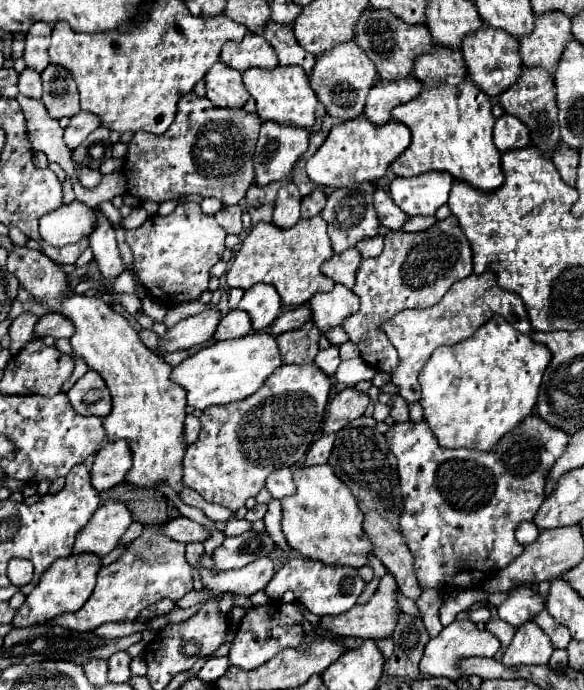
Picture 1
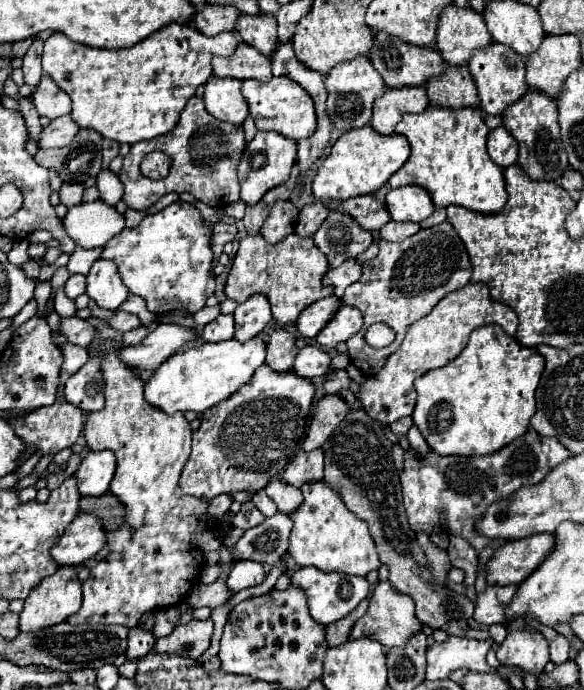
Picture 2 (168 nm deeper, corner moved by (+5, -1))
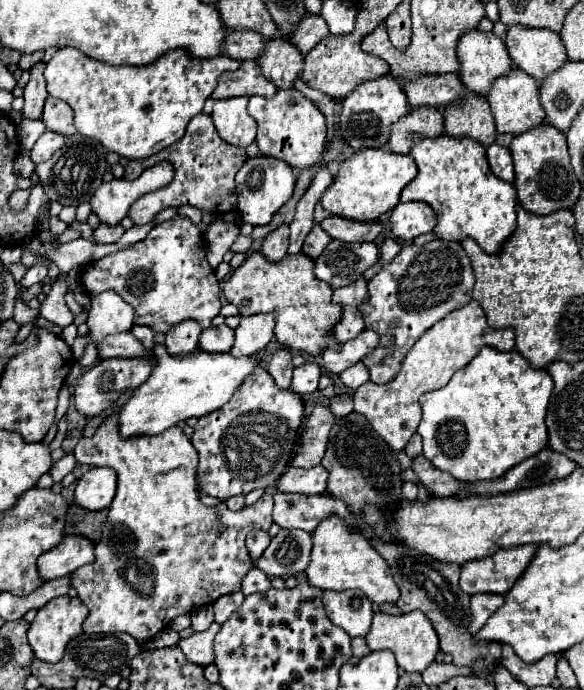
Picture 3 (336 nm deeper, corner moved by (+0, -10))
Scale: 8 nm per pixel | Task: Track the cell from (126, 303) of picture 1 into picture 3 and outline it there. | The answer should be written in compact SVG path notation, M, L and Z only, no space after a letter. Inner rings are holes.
M108 290L92 298L92 310L88 312L86 324L92 340L100 342L104 336L130 332L134 326L134 310L118 294Z

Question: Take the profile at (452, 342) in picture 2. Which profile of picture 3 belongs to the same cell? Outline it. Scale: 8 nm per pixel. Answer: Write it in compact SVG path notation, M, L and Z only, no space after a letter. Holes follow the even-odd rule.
M472 300L468 306L448 314L448 318L442 318L440 322L436 322L436 326L422 334L422 338L412 346L410 354L404 358L400 374L392 382L384 386L374 382L362 384L352 396L354 410L364 414L368 422L372 422L372 428L384 438L392 452L400 452L406 448L406 444L410 442L420 424L422 410L418 398L426 392L446 386L454 372L464 368L484 346L496 348L500 352L512 352L514 330L512 328L492 330L486 322L482 306L476 300Z

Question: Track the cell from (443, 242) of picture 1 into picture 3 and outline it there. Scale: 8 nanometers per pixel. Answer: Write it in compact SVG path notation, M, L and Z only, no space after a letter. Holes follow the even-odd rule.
M432 240L424 246L404 244L400 254L368 282L368 300L358 308L366 322L380 334L378 350L370 352L362 362L370 370L370 380L376 384L388 384L400 372L400 364L416 340L442 320L452 310L466 306L472 300L474 272L470 260L458 242ZM394 344L390 350L388 346Z

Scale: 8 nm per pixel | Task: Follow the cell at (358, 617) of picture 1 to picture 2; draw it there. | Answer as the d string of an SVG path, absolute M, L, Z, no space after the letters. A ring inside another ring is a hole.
M381 581L377 585L377 589L373 591L373 597L371 597L367 613L353 625L353 629L349 633L349 639L369 637L369 639L379 641L383 647L397 647L397 645L403 645L419 629L421 629L421 623L415 617L413 599L407 597L405 593L395 591L395 587L389 581Z

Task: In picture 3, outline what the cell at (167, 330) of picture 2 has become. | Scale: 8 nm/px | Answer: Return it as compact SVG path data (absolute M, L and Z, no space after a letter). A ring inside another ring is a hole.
M110 358L110 360L100 360L96 366L88 368L76 382L74 388L74 406L80 414L84 414L86 418L98 416L104 410L108 410L108 406L116 404L118 398L126 392L140 386L140 382L144 382L144 378L150 376L150 372L154 370L154 362L152 360L142 360L142 358Z

